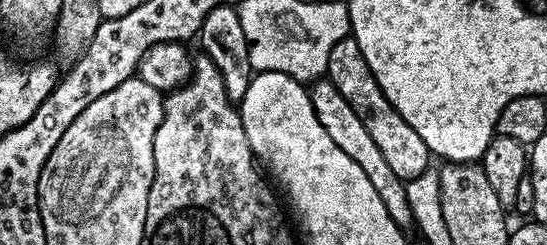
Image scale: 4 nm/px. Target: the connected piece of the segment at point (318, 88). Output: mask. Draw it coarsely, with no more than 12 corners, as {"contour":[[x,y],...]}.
{"contour":[[327,77],[308,93],[319,125],[363,169],[391,221],[412,228],[395,177],[359,113]]}

